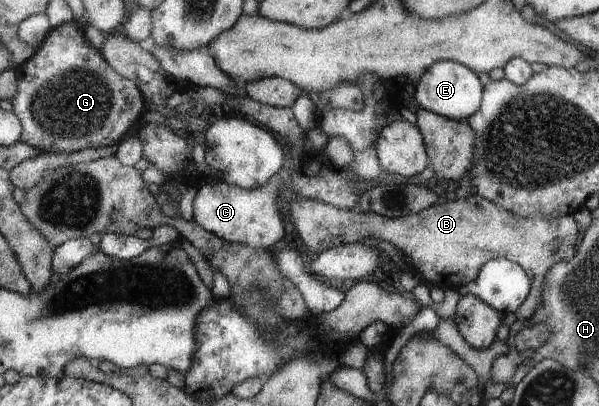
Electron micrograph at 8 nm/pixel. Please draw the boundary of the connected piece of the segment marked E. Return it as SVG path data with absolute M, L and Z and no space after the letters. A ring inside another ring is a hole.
M437 61L425 71L424 77L415 86L414 98L419 108L424 108L444 118L466 121L482 104L482 82L476 80L478 74L469 67L455 61Z

